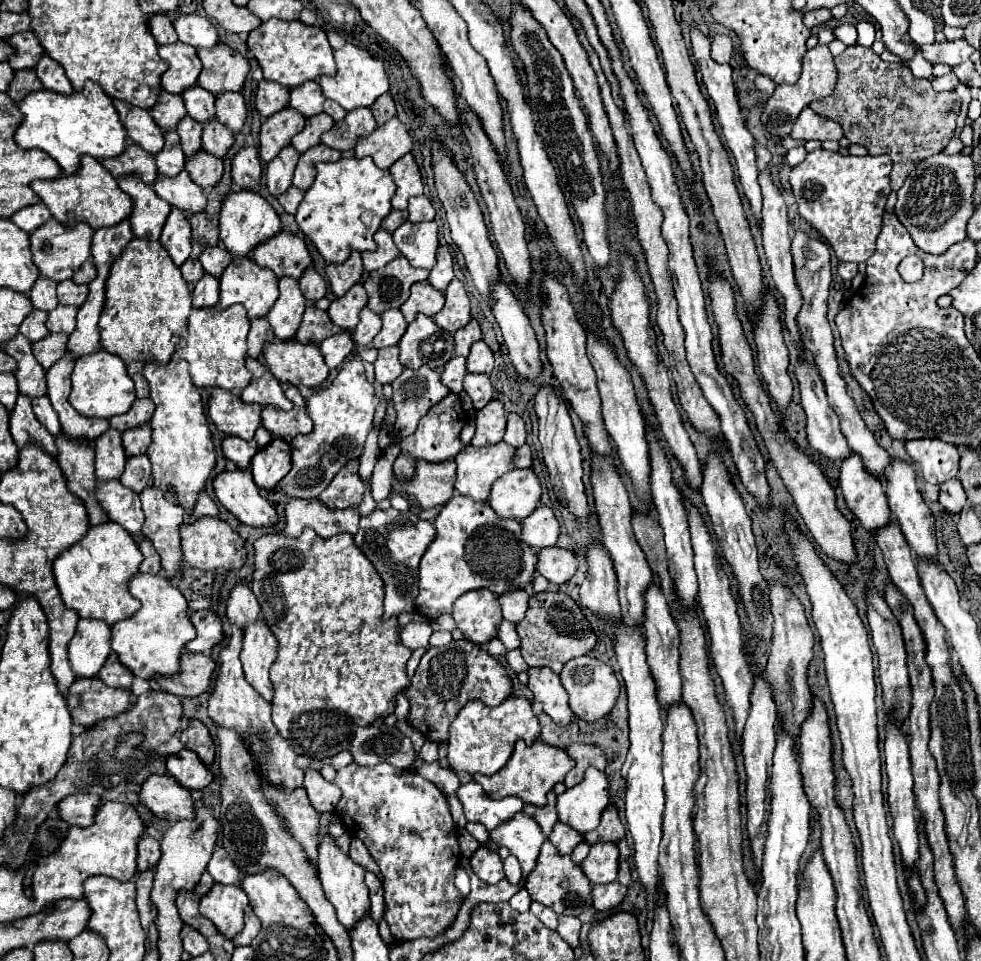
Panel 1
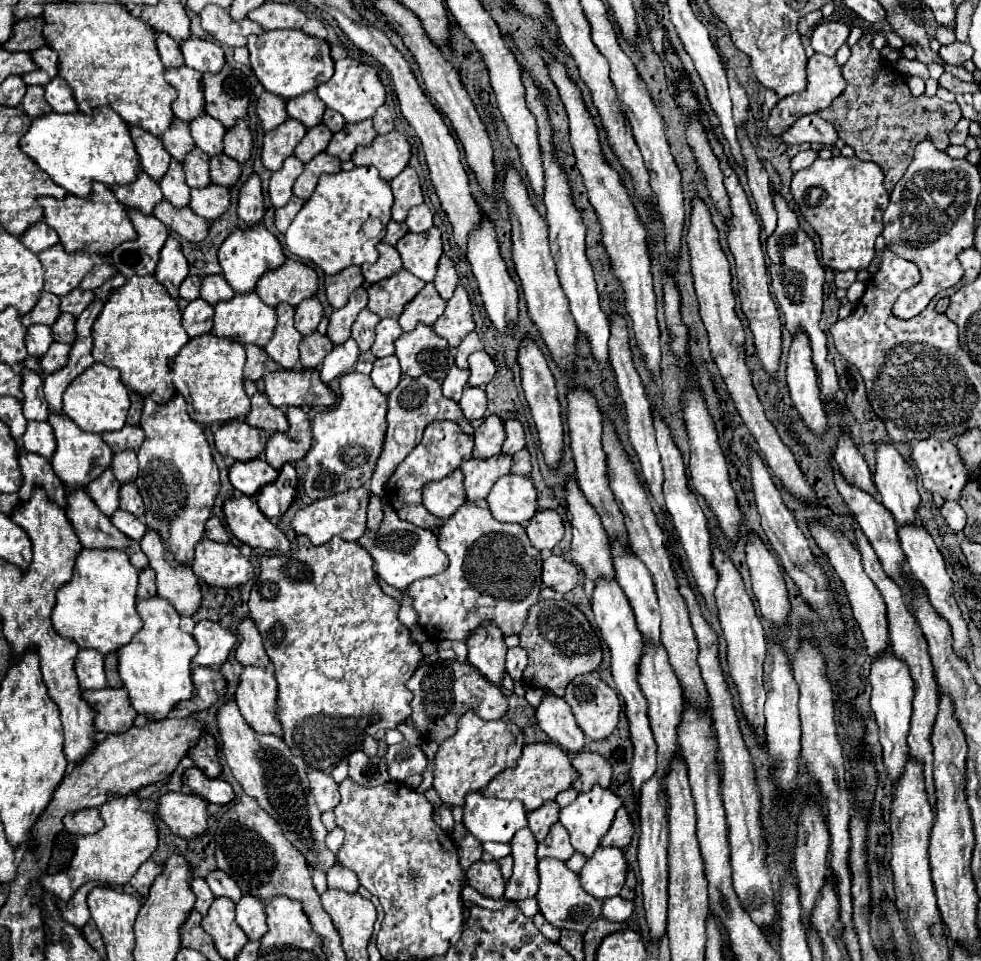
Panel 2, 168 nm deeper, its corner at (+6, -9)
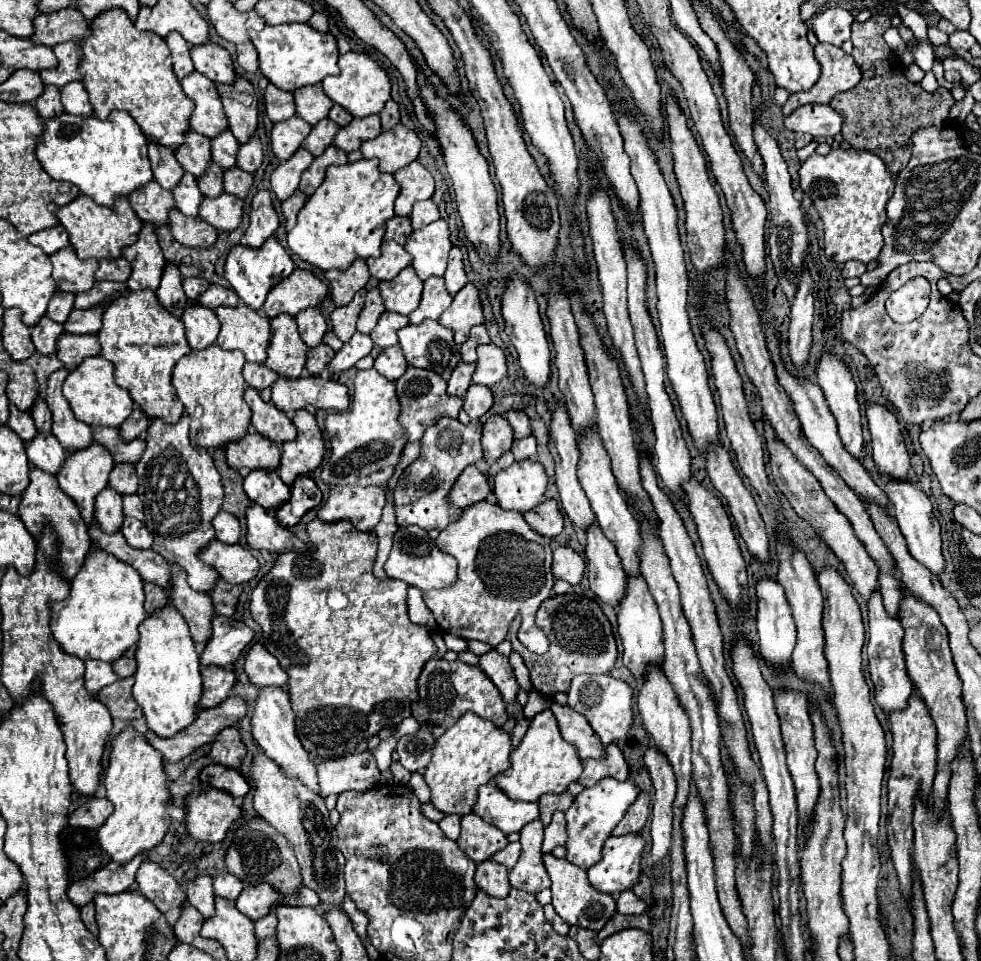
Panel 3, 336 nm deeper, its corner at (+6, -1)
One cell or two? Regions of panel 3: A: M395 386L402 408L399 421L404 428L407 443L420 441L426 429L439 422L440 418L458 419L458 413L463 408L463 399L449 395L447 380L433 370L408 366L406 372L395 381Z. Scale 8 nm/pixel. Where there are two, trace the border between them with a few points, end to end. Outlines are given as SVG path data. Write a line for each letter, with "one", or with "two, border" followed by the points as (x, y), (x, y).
A: one

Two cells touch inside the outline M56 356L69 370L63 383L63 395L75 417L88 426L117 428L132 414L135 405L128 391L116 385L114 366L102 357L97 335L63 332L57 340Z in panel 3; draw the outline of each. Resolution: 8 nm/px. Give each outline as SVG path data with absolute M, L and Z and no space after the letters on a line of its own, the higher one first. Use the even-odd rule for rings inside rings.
M63 332L57 340L56 356L69 371L90 356L101 355L97 335L79 335Z
M90 356L76 365L63 383L63 395L74 411L75 417L88 426L117 428L132 414L135 405L128 391L116 385L114 366L99 356Z

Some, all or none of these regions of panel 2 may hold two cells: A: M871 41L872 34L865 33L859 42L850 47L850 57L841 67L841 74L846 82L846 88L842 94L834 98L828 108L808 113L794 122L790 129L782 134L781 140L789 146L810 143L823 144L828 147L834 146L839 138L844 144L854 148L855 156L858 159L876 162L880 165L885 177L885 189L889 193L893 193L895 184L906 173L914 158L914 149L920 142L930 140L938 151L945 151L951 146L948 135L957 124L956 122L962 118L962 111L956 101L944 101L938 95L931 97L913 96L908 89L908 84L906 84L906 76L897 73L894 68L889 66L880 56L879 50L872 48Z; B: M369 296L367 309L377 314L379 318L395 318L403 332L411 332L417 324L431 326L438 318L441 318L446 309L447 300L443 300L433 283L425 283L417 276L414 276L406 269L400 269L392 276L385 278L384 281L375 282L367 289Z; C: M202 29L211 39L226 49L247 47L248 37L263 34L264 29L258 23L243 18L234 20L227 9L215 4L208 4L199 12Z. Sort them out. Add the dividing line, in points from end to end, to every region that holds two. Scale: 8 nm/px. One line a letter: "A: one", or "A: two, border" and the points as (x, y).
A: two, border (815, 112), (835, 129), (839, 137)
B: two, border (426, 285), (403, 306), (397, 319)
C: one

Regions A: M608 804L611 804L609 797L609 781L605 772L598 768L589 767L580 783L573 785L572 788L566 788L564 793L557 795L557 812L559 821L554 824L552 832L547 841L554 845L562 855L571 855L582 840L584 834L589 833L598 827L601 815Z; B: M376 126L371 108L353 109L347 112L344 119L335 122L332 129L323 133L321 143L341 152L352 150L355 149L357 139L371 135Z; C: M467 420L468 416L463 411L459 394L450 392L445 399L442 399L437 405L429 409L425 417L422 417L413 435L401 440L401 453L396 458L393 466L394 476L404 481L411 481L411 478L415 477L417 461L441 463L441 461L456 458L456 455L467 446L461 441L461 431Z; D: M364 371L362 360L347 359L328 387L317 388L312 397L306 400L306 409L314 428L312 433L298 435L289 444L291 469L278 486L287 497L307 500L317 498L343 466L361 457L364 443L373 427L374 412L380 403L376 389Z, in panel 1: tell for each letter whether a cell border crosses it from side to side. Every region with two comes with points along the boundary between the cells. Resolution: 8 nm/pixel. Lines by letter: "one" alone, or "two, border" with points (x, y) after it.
A: two, border (559, 820), (569, 824), (583, 834)
B: one
C: one
D: one

